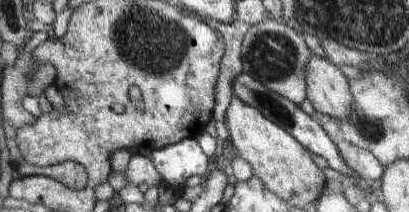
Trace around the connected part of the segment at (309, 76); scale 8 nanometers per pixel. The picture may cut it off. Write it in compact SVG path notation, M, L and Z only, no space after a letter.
M311 54L305 67L305 98L314 110L334 120L351 113L353 95L348 80L328 59Z

